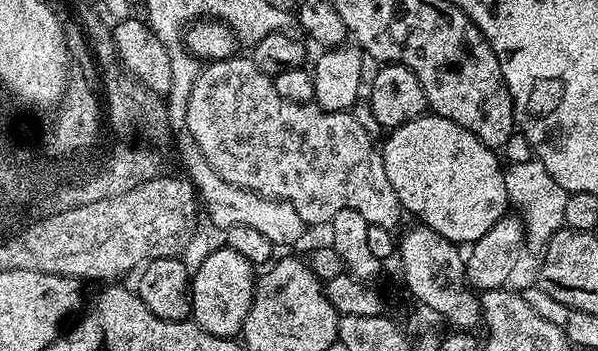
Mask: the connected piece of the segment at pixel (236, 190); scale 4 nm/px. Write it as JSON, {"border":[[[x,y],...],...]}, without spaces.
{"border":[[[188,134],[182,135],[181,140],[181,164],[185,167],[184,175],[191,181],[197,192],[200,207],[209,215],[209,220],[218,230],[224,230],[231,226],[252,226],[259,230],[259,234],[265,235],[274,246],[281,244],[293,244],[304,232],[307,225],[295,206],[291,206],[282,200],[268,200],[265,196],[256,196],[251,190],[235,186],[224,180],[219,173],[213,169],[211,162],[203,158],[199,146]]]}

